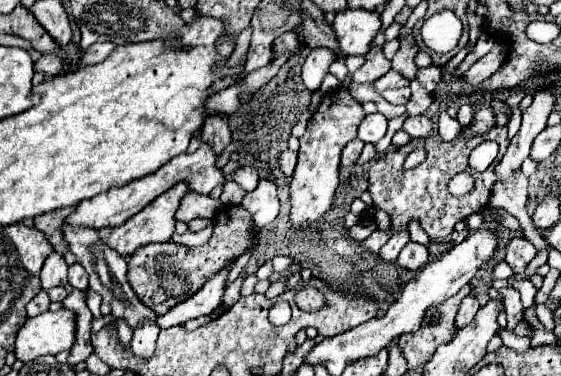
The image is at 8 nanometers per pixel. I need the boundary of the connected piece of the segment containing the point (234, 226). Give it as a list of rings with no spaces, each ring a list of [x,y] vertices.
[[[221,206],[213,222],[215,222],[213,236],[203,246],[187,248],[175,242],[163,242],[163,244],[141,246],[137,252],[131,254],[127,274],[129,284],[135,290],[137,298],[157,316],[171,310],[173,306],[171,298],[175,302],[181,302],[187,296],[193,296],[211,276],[223,270],[223,266],[227,266],[229,260],[237,260],[249,250],[253,220],[243,206]]]

